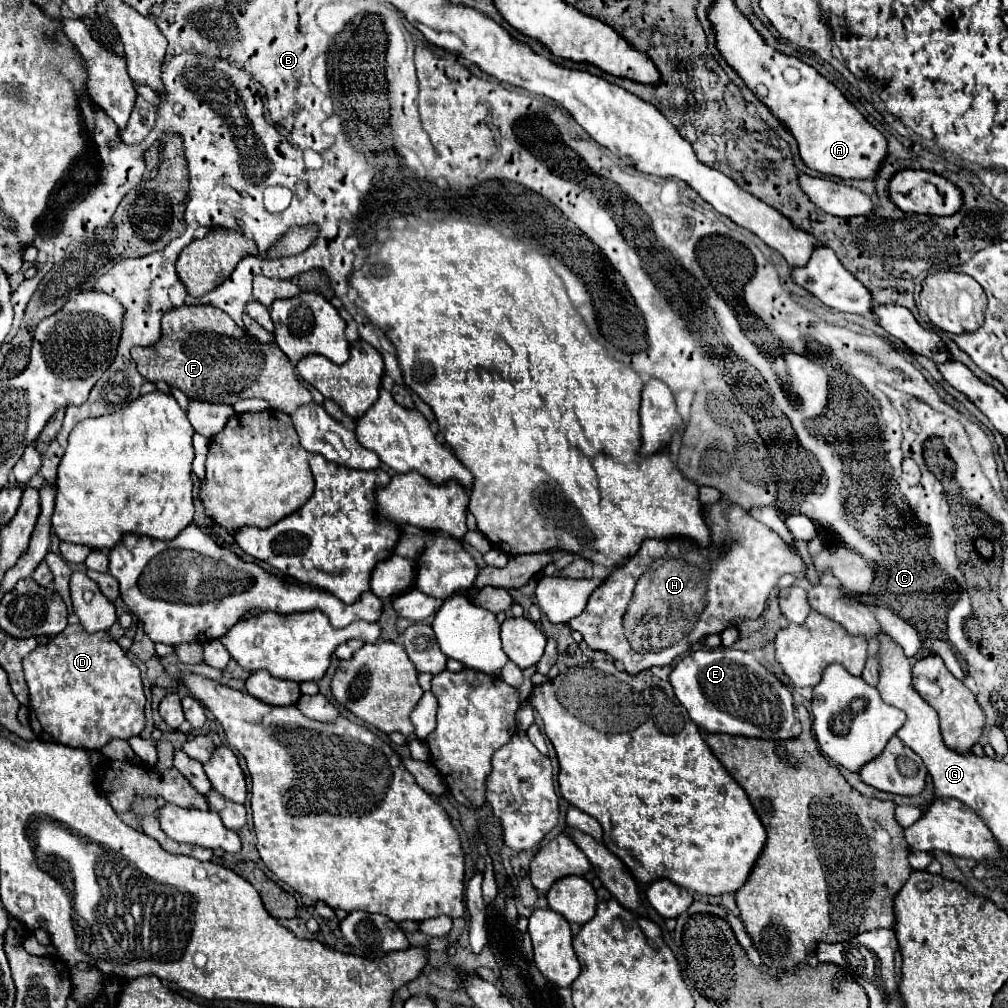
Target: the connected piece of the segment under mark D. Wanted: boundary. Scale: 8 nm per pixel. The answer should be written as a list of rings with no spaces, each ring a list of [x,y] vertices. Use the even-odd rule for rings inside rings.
[[[69,624],[63,632],[51,636],[47,644],[39,644],[23,660],[23,672],[29,686],[29,722],[37,740],[83,750],[101,750],[111,738],[129,740],[139,736],[145,728],[141,672],[109,632],[89,634],[81,624]]]

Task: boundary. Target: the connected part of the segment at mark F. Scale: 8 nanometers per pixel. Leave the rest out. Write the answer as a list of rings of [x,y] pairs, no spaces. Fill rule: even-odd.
[[[173,308],[161,318],[161,326],[163,334],[157,344],[131,350],[137,372],[149,382],[163,380],[185,392],[191,400],[203,402],[235,404],[247,398],[261,398],[267,400],[271,408],[285,414],[293,414],[299,406],[313,400],[309,388],[297,378],[297,372],[291,368],[287,356],[277,348],[277,344],[263,346],[219,308]]]

